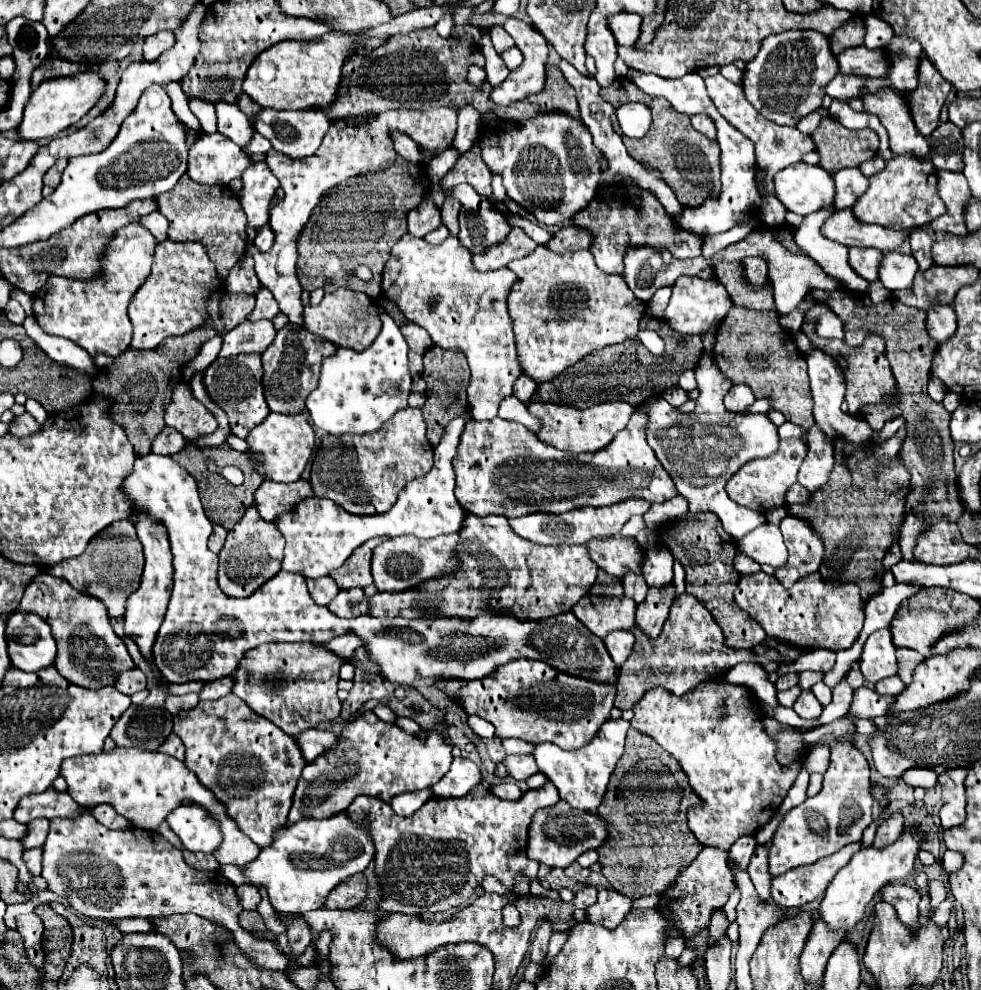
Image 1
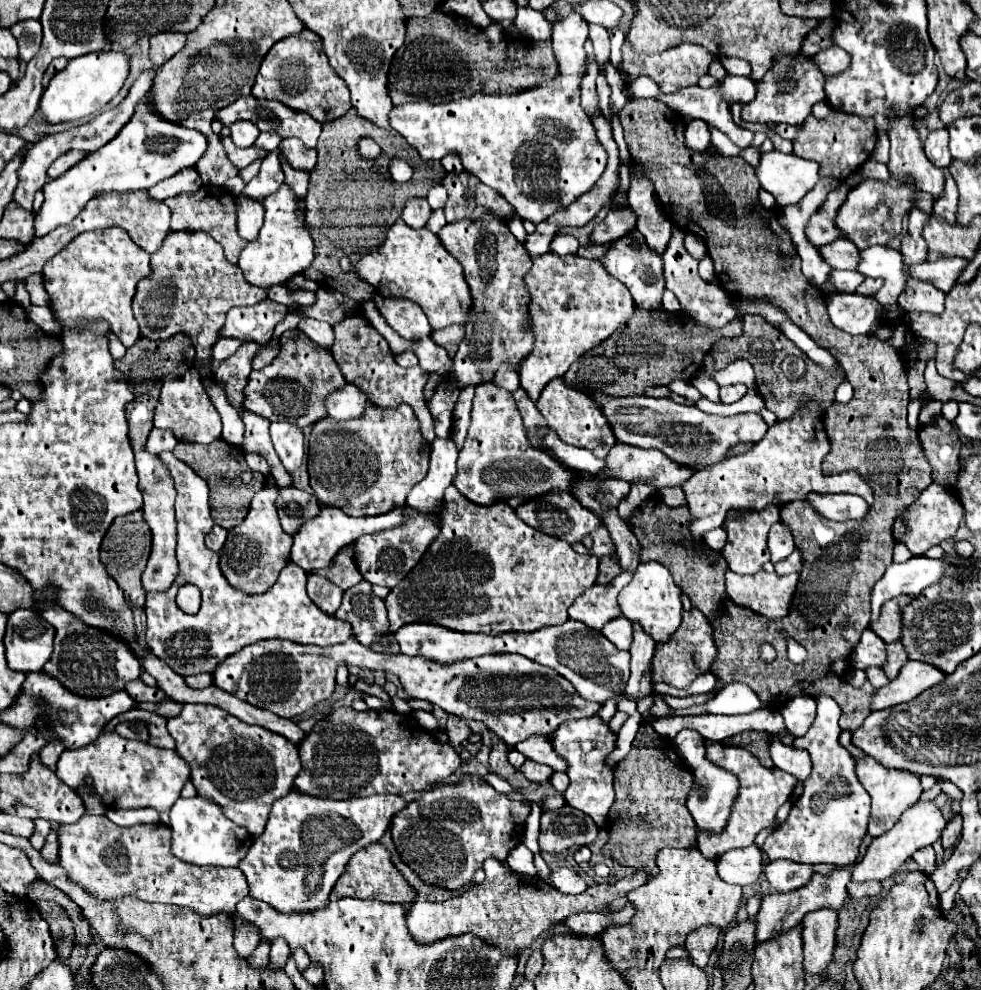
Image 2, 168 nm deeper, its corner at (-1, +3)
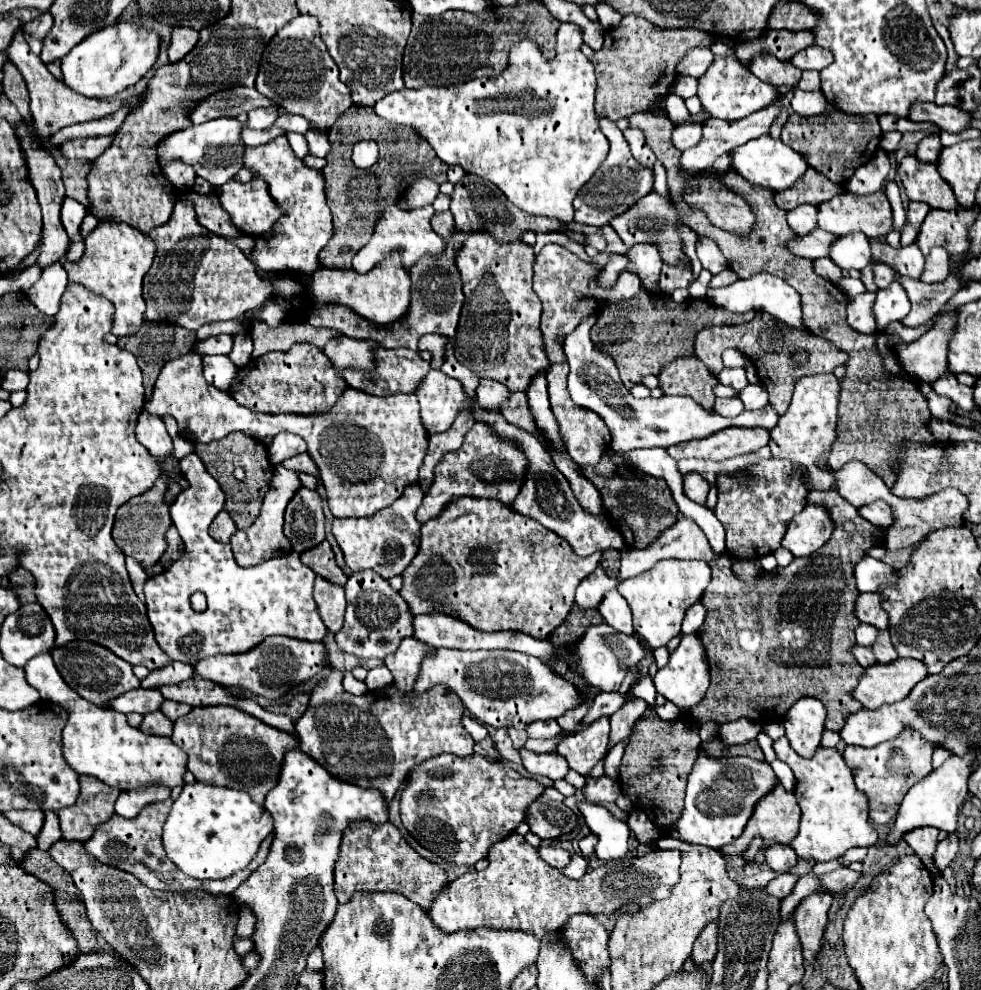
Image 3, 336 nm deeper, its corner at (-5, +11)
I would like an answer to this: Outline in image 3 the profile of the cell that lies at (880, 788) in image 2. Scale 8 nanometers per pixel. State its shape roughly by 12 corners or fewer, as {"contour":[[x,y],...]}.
{"contour":[[916,731],[842,753],[870,819],[886,825],[932,773]]}

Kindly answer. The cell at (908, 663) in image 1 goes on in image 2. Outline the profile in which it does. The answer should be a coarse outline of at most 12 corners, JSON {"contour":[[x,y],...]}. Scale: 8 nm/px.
{"contour":[[888,643],[884,673],[894,679],[908,661],[902,643]]}

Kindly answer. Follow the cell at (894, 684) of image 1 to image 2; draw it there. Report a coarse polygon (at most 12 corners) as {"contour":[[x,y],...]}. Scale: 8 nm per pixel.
{"contour":[[880,667],[866,669],[866,677],[874,689],[888,683]]}

